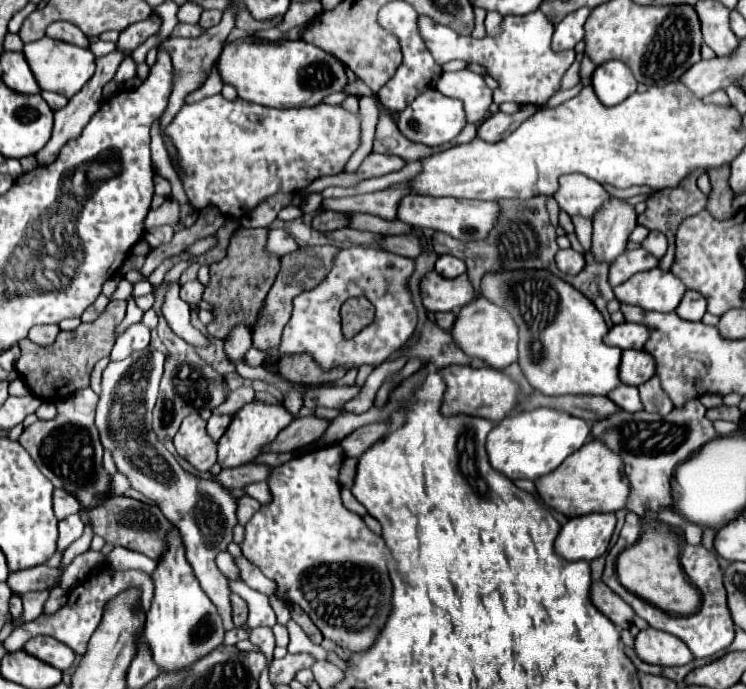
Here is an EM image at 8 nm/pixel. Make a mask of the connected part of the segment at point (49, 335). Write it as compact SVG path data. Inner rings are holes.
M34 326L28 332L28 338L38 346L48 346L48 344L52 344L56 340L58 332L60 332L58 326Z

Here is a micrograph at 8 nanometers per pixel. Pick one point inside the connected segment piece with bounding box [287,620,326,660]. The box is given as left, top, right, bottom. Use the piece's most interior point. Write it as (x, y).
(299, 642)

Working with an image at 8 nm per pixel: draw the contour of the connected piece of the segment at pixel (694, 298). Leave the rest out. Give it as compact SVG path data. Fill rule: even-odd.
M688 290L676 308L676 314L684 320L702 320L704 312L706 312L706 300L702 294L694 290Z

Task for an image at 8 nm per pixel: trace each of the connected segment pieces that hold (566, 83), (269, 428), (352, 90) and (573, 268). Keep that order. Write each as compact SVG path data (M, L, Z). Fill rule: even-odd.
M574 62L574 64L570 66L570 70L566 70L566 74L564 74L562 88L564 88L564 90L566 90L566 88L572 88L572 86L578 84L578 82L580 82L580 64Z
M252 400L252 402L244 404L232 416L232 422L230 422L228 430L218 440L218 464L222 468L236 468L236 466L252 462L260 454L260 446L272 442L278 436L278 432L282 428L286 428L290 422L292 422L292 414L284 406L266 404L266 402L258 402L258 400Z
M356 79L356 81L348 83L344 92L346 92L348 96L357 94L361 94L362 96L376 96L376 94L374 94L366 84L362 84L362 82L360 82L360 79Z
M568 248L568 250L560 250L556 254L556 266L560 268L560 272L564 274L578 274L582 272L586 260L584 260L584 254Z

